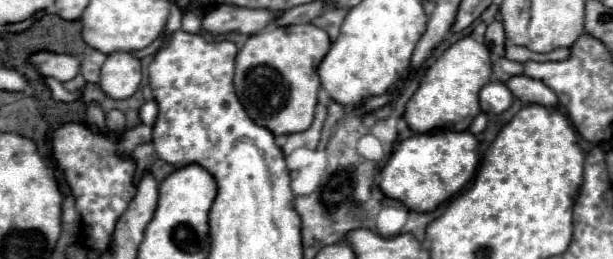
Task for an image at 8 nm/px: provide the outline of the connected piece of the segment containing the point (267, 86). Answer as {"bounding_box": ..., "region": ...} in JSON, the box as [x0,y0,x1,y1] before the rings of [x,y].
{"bounding_box":[235,25,329,135],"region":[[[273,25],[247,39],[235,59],[235,89],[237,97],[251,115],[251,119],[267,127],[273,135],[305,131],[315,113],[319,75],[317,67],[329,51],[329,35],[307,25]]]}

